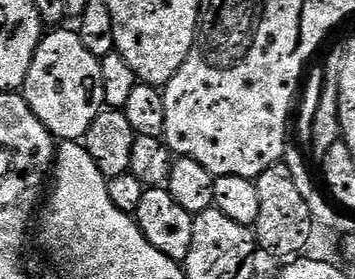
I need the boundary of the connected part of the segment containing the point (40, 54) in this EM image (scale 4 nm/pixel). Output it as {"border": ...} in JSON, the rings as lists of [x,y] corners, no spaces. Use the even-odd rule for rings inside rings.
{"border":[[[61,26],[49,30],[41,37],[41,44],[35,50],[31,70],[23,85],[25,101],[31,106],[35,118],[47,126],[47,130],[58,141],[84,141],[91,122],[106,111],[104,98],[103,70],[101,60],[83,46],[76,31],[68,32],[68,27]]]}

